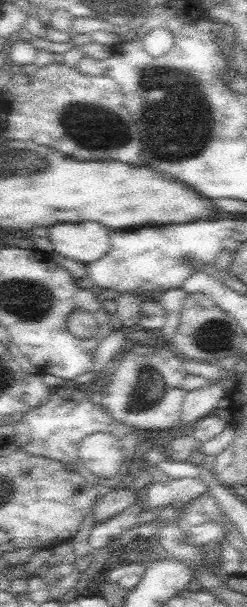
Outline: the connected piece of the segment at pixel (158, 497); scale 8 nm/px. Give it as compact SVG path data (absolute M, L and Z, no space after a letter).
M184 477L172 479L166 484L146 483L147 495L143 497L143 509L190 502L193 498L208 493L210 487L203 478Z

